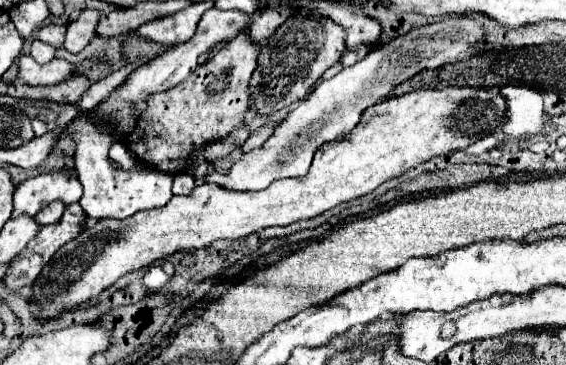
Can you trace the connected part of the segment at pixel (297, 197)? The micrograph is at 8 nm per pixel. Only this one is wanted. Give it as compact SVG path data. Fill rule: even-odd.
M447 86L441 90L421 88L397 98L387 98L367 108L361 114L361 120L355 126L355 130L351 130L349 134L333 142L325 142L323 146L319 146L319 150L313 156L313 164L309 172L301 178L277 180L267 190L259 190L259 192L237 192L237 190L223 188L219 184L201 184L193 188L191 196L173 196L161 208L141 210L125 220L115 220L115 218L97 220L83 234L79 234L79 238L61 246L55 258L51 258L51 262L41 270L39 278L35 280L35 302L39 302L45 308L43 318L55 318L63 310L73 308L101 294L105 288L115 284L123 274L149 266L151 262L165 258L169 254L175 254L179 250L205 248L211 242L221 238L235 240L235 238L243 238L247 234L259 232L267 226L287 226L299 220L319 216L341 202L355 200L359 196L373 192L385 180L401 176L405 170L433 156L447 154L451 150L461 150L481 140L483 136L487 136L487 128L489 128L489 134L493 134L499 126L507 122L505 114L507 114L507 100L501 94L485 88L471 88L471 86Z

